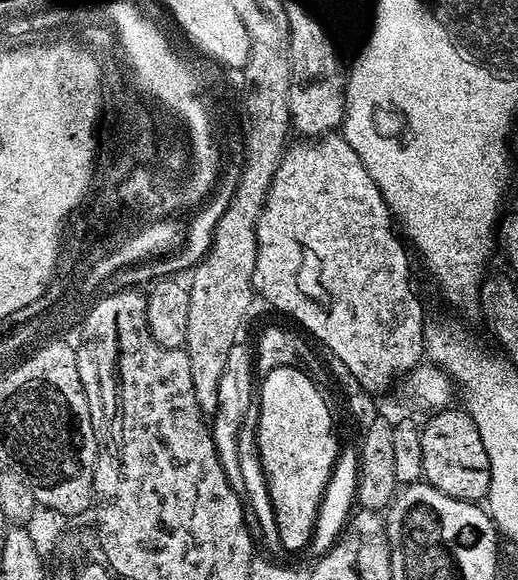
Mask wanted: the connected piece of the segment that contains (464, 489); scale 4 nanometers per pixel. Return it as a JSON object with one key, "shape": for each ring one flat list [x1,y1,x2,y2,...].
{"shape":[[447,407,439,409,421,426,420,451,424,451,425,484,436,487,452,499,481,502,490,490,490,464,488,451,484,451,484,439,476,431,476,423,465,408]]}

